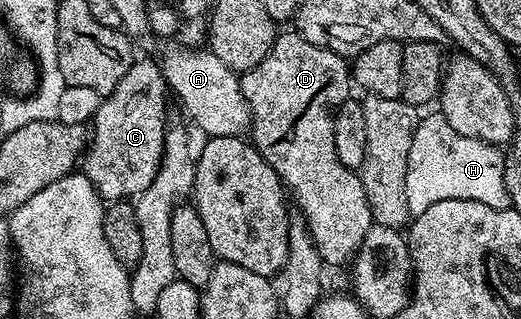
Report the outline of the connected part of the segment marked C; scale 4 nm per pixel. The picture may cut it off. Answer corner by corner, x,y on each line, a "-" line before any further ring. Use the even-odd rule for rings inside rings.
138,59
119,80
113,92
102,99
99,110
91,121
91,139
79,164
80,171
93,183
102,201
132,201
143,190
147,190
147,186
151,186
165,153
165,94
167,95
167,85
165,77
161,75
160,63
156,59

